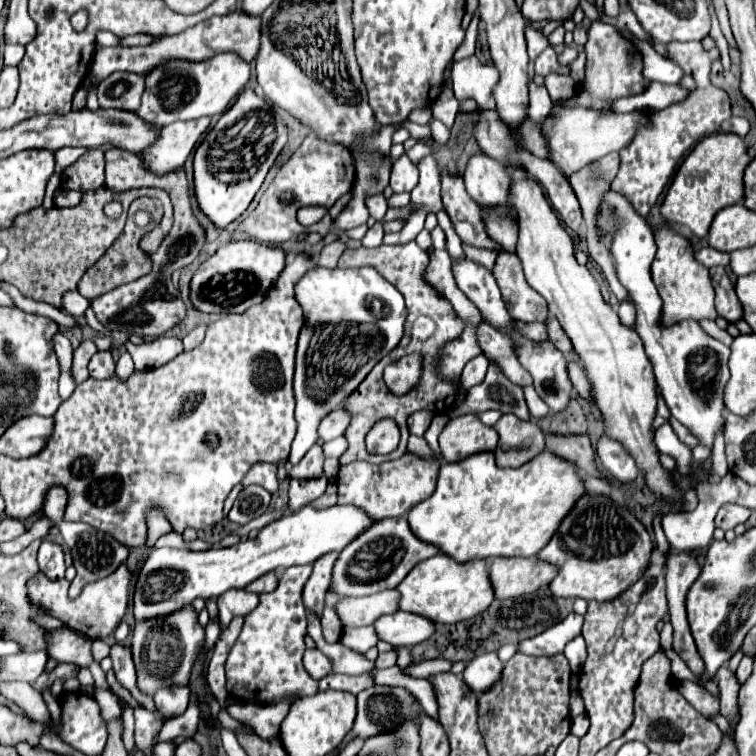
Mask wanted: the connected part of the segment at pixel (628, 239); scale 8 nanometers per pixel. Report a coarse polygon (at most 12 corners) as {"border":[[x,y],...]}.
{"border":[[612,188],[610,256],[670,414],[698,444],[724,430],[730,348],[662,326],[654,230]]}

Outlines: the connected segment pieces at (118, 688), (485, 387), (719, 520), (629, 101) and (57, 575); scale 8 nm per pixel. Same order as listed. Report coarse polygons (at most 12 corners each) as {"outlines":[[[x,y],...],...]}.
{"outlines":[[[113,670],[106,673],[106,680],[112,691],[124,698],[132,708],[142,707],[119,684]],[[496,362],[462,412],[502,410],[530,420],[522,388]],[[724,504],[715,517],[715,527],[730,530],[744,524],[750,510]],[[652,82],[642,94],[610,102],[612,112],[666,108],[686,98],[679,84]],[[44,540],[38,566],[50,580],[64,578],[62,546]]]}

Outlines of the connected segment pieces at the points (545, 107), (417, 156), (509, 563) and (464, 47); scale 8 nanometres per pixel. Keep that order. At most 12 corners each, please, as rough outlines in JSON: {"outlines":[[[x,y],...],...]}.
{"outlines":[[[528,64],[529,119],[543,122],[552,108],[545,86],[534,83]],[[416,142],[406,154],[418,166],[430,146],[426,142]],[[494,558],[498,598],[548,586],[558,568],[540,558]],[[478,16],[472,18],[454,62],[476,52]]]}

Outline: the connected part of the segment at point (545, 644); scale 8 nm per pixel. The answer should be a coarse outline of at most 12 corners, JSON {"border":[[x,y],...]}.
{"border":[[572,612],[560,624],[522,640],[518,652],[554,656],[580,634],[584,616]]}

